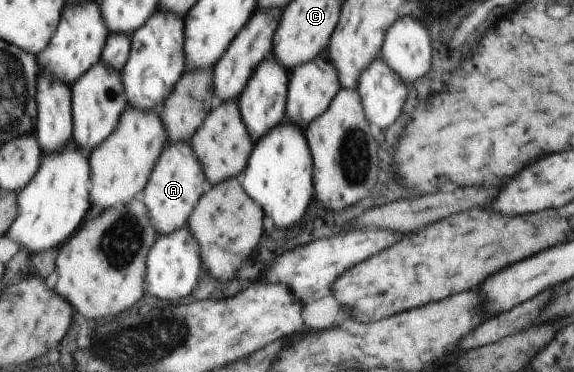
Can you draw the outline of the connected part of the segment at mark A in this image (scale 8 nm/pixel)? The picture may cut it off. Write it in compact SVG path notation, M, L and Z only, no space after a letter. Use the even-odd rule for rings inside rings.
M187 141L165 144L141 191L155 231L159 231L159 235L167 235L186 227L198 199L209 188L203 165L199 163L198 156L190 144Z

